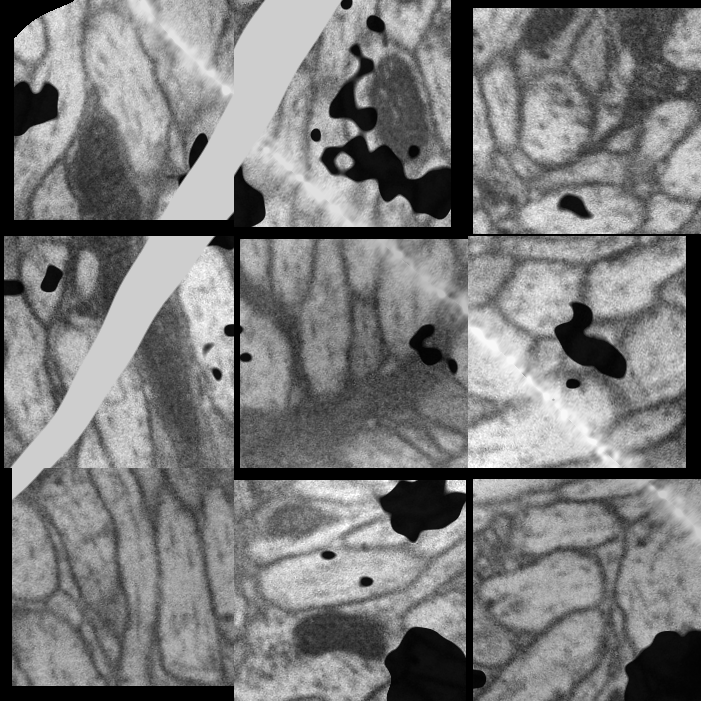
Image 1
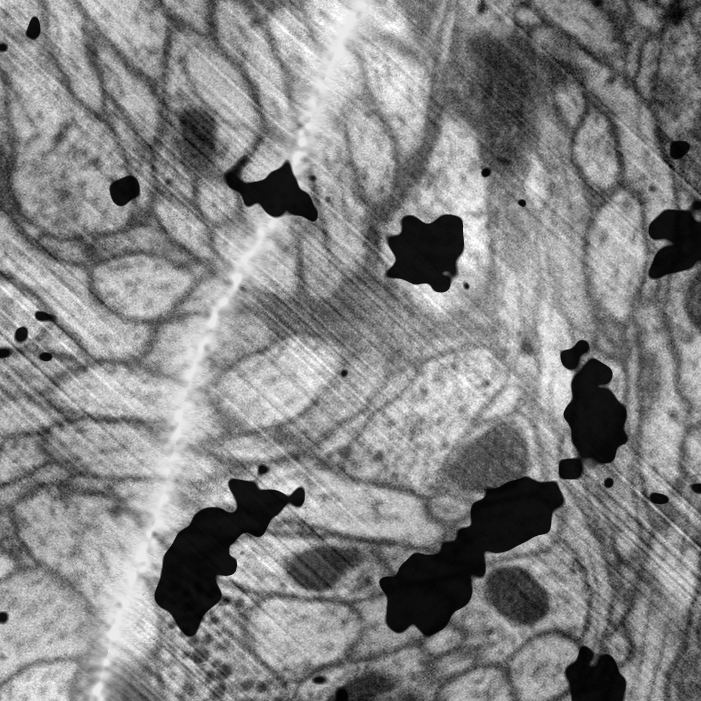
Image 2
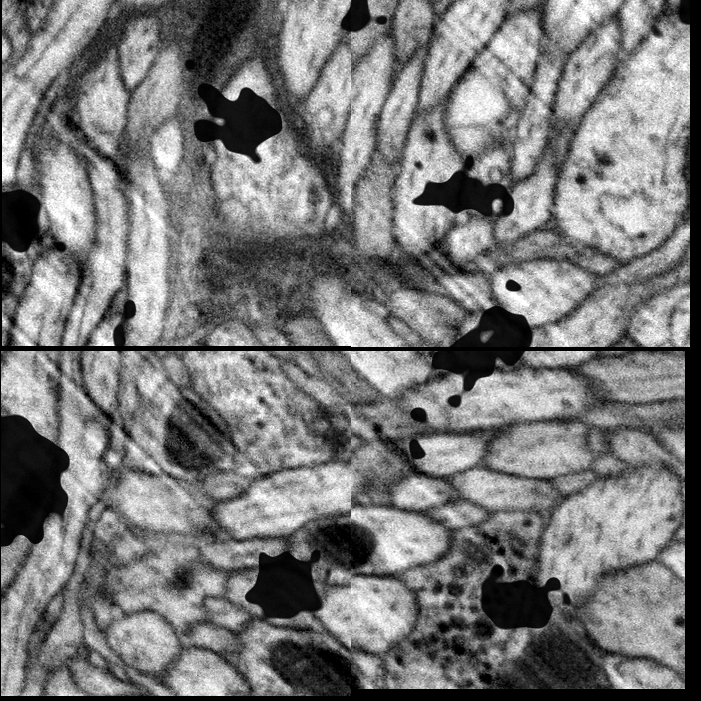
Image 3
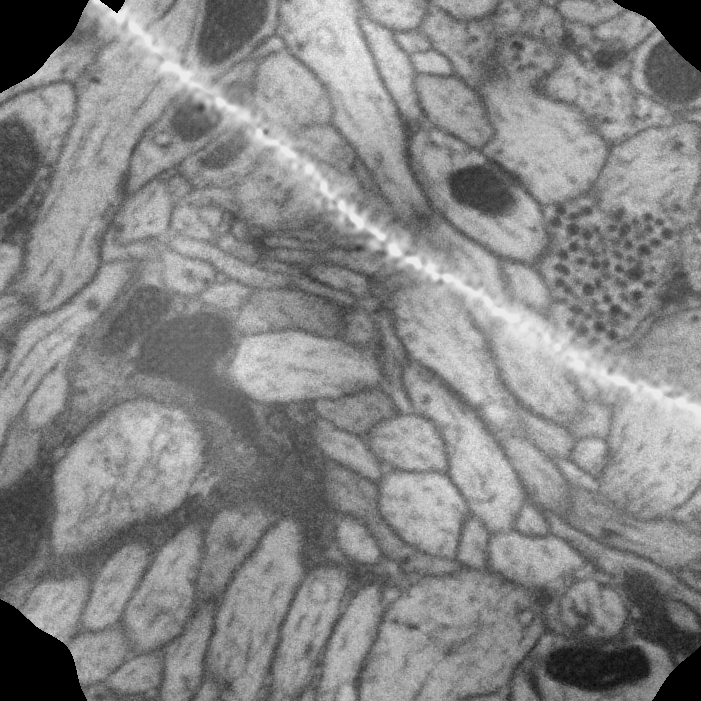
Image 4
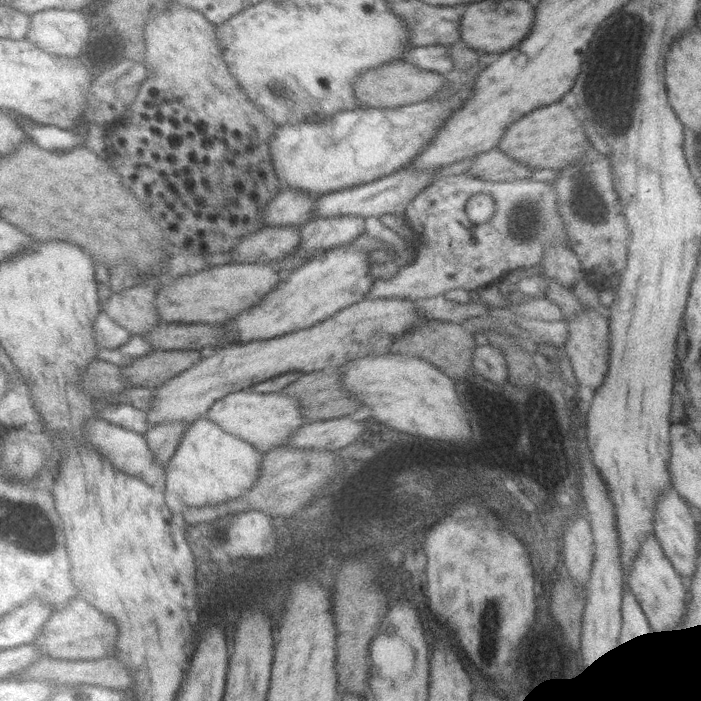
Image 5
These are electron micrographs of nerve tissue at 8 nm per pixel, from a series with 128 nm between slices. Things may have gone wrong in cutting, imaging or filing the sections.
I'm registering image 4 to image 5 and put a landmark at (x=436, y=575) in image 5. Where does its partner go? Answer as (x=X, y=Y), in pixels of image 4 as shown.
(x=160, y=519)

